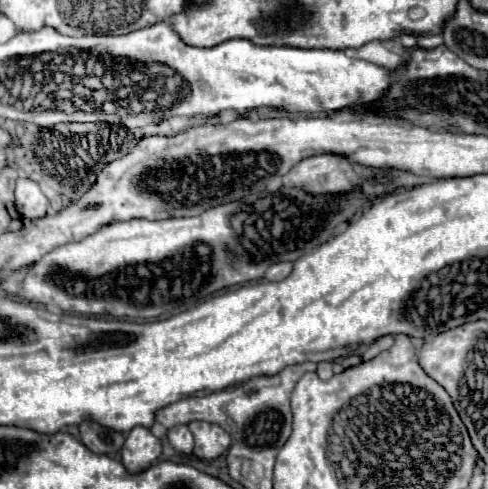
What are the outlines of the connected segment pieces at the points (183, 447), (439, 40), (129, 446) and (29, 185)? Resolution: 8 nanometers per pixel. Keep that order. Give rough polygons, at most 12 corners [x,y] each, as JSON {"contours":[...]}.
{"contours":[[[173,426],[167,432],[177,452],[193,450],[193,434],[187,426]],[[417,36],[417,44],[425,50],[443,44],[443,36]],[[133,428],[121,448],[129,472],[143,472],[161,456],[151,430]],[[17,180],[15,206],[25,218],[43,218],[49,200],[39,184]]]}

